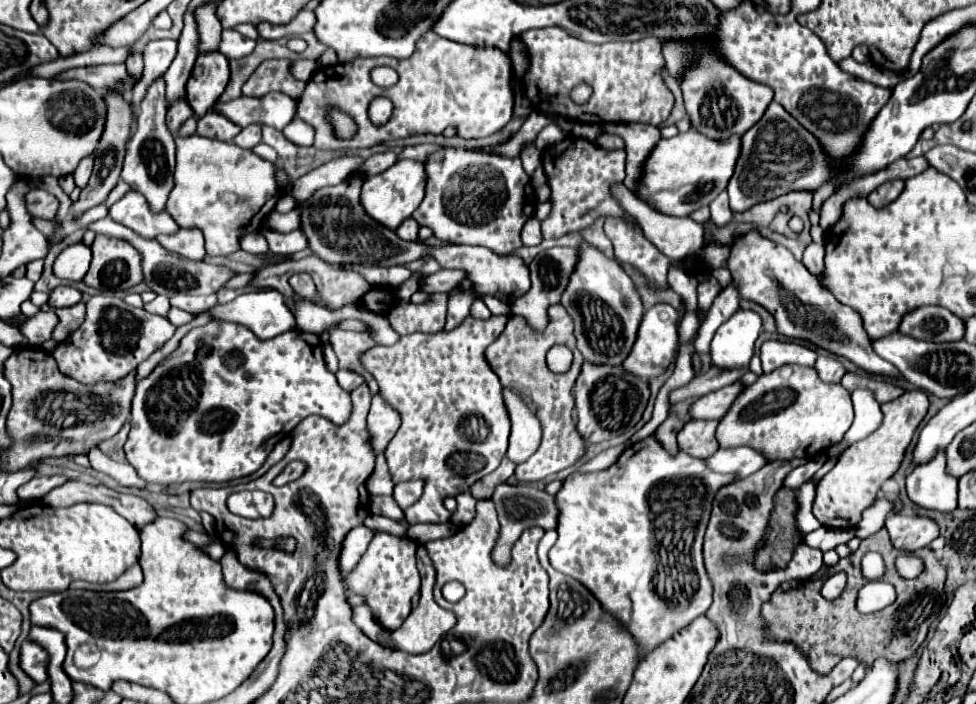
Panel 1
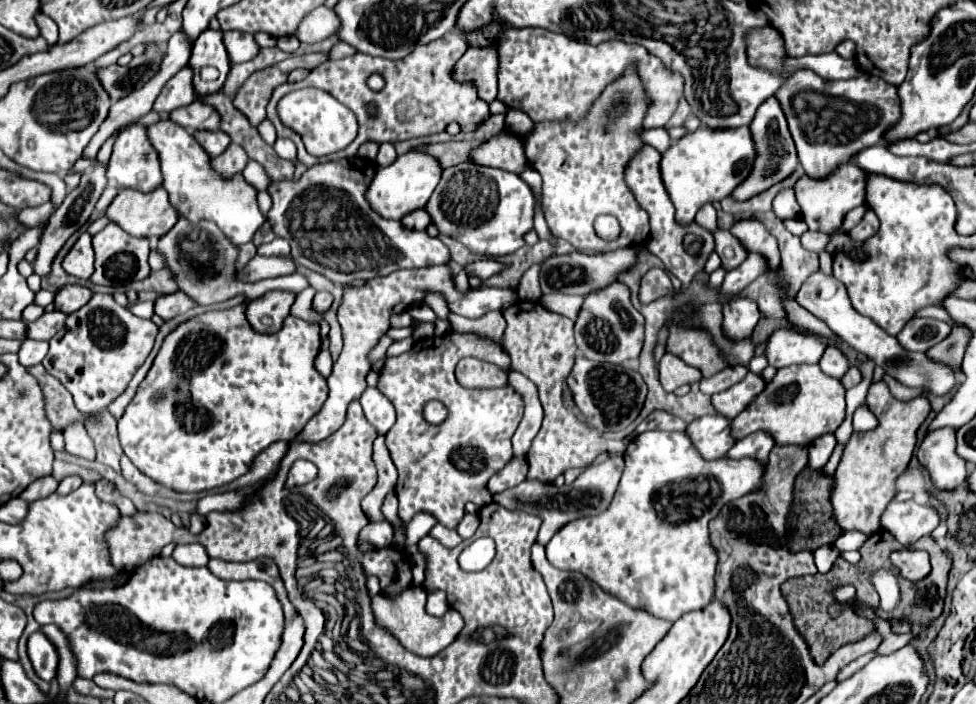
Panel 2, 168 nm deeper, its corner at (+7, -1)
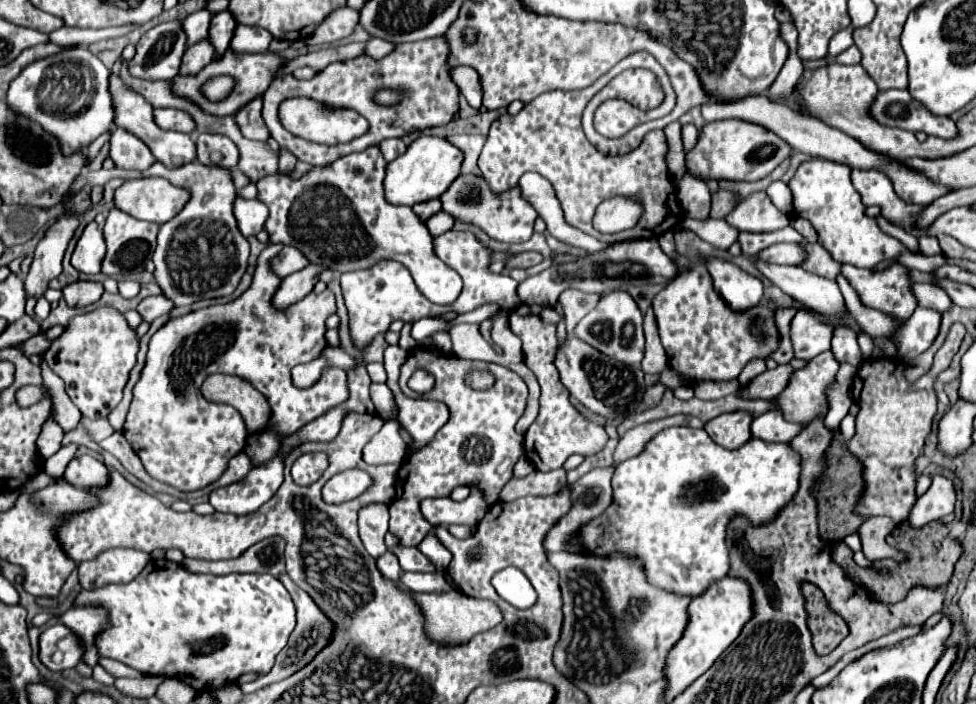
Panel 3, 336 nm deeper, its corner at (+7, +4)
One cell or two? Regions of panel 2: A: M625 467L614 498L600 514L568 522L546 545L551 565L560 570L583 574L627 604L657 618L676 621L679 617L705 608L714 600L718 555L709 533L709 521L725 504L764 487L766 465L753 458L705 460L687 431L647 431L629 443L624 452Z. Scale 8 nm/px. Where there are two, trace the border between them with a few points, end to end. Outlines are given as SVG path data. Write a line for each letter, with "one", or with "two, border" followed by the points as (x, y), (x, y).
A: one

